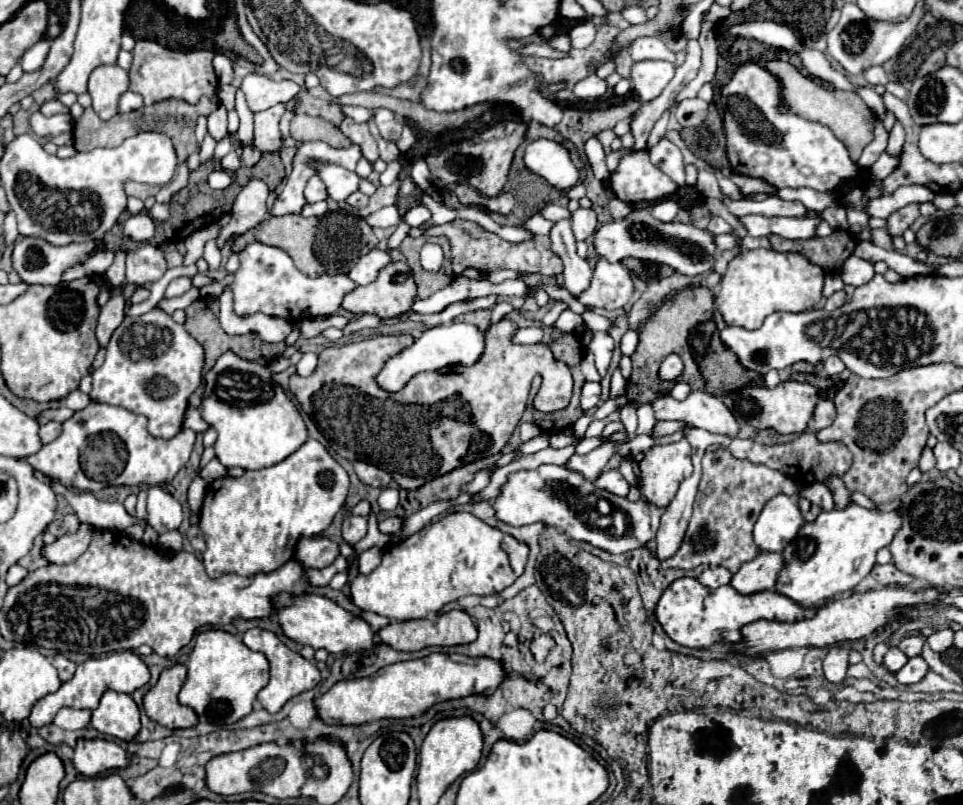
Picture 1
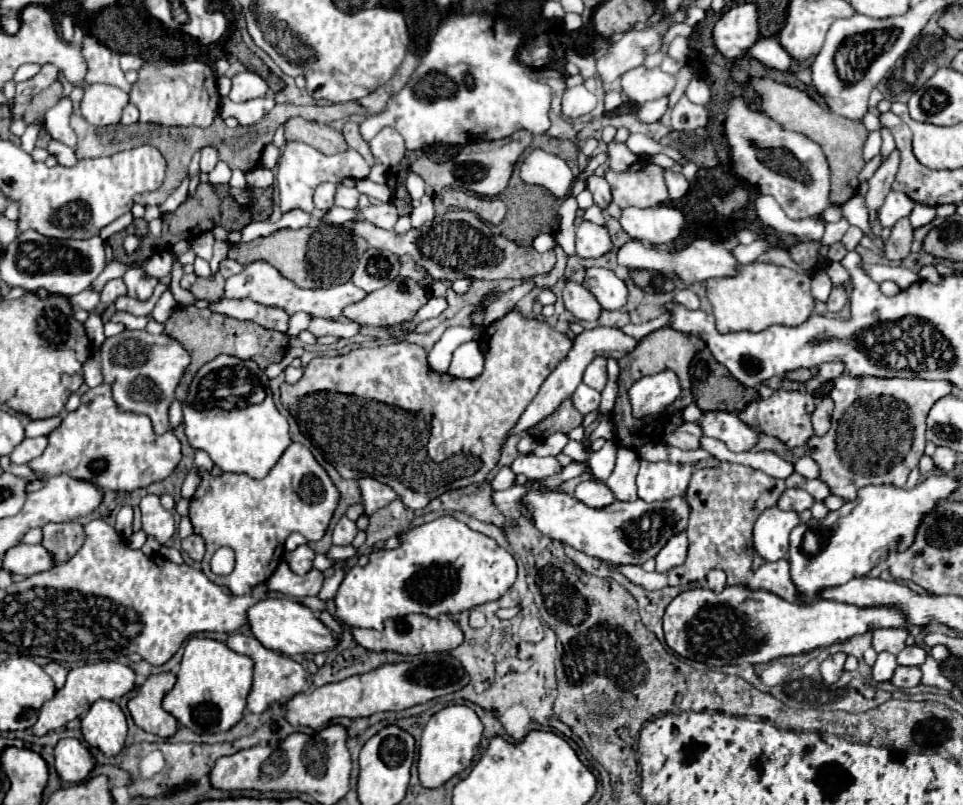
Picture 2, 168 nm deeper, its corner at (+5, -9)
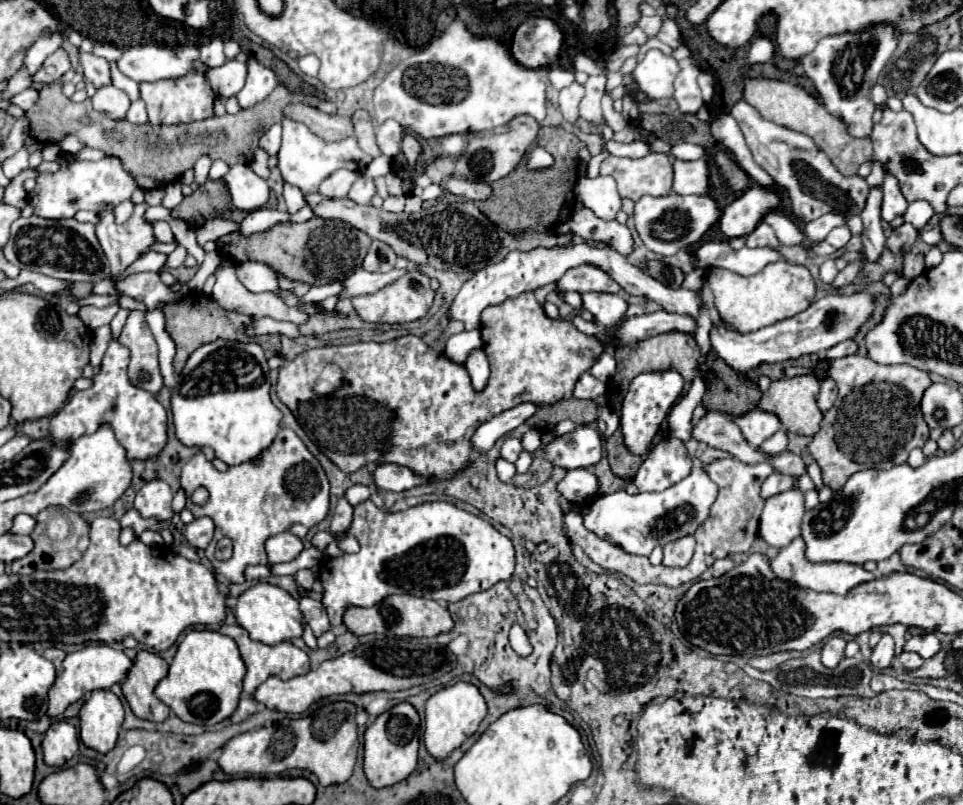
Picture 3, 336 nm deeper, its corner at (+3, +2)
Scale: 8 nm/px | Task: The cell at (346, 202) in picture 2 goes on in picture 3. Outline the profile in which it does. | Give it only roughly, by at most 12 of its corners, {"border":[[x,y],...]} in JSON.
{"border":[[360,179],[352,185],[348,197],[360,205],[370,205],[376,193],[374,181]]}

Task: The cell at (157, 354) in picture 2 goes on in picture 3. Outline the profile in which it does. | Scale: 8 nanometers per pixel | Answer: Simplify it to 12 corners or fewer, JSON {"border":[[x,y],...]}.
{"border":[[128,313],[118,341],[132,355],[128,377],[150,393],[162,387],[158,345],[144,315]]}

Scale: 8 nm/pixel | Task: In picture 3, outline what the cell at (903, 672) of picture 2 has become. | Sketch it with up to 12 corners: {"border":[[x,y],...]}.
{"border":[[906,653],[898,657],[904,669],[914,671],[922,665],[918,653]]}

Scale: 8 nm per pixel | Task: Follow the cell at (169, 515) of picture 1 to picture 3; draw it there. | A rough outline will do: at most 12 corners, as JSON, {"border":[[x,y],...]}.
{"border":[[148,481],[134,499],[140,517],[172,519],[172,489]]}

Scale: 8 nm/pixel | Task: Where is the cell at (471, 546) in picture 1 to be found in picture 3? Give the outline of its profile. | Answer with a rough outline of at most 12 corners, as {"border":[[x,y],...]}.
{"border":[[448,501],[354,507],[318,575],[330,625],[394,593],[454,603],[514,573],[512,541]]}

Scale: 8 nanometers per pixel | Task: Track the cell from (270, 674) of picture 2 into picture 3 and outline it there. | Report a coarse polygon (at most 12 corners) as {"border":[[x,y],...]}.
{"border":[[240,625],[220,627],[236,641],[244,663],[244,691],[270,675],[310,671],[310,659],[290,641],[264,645]]}

